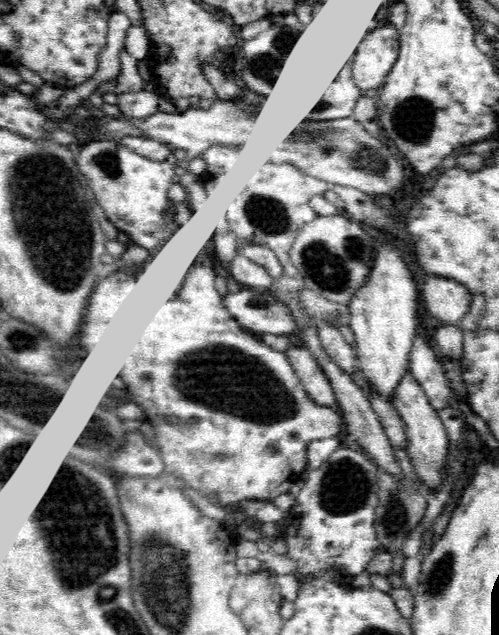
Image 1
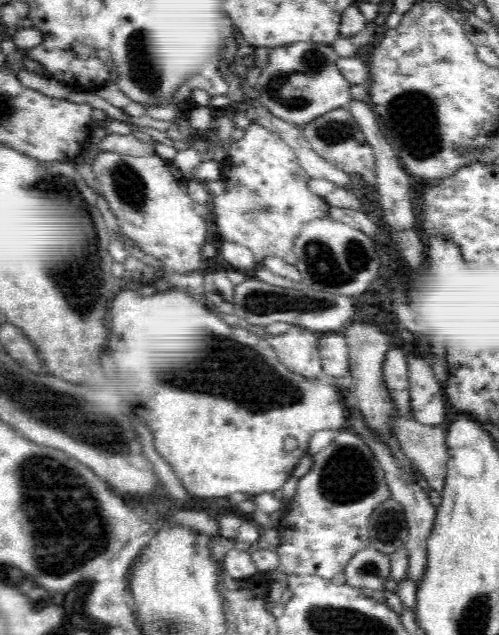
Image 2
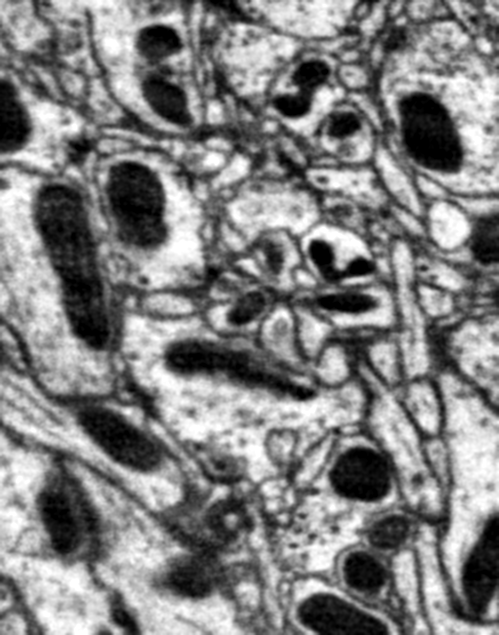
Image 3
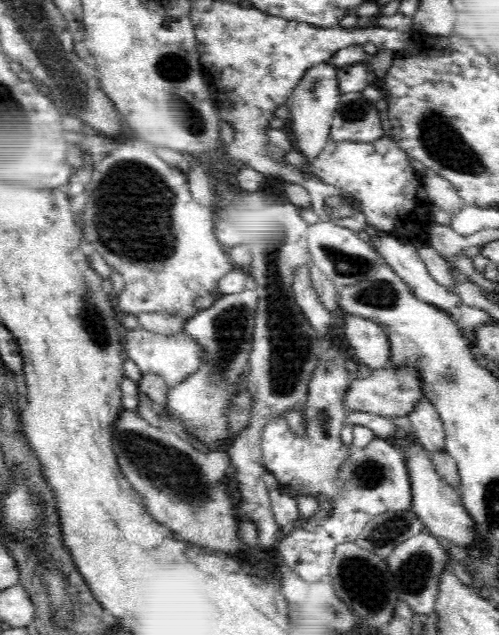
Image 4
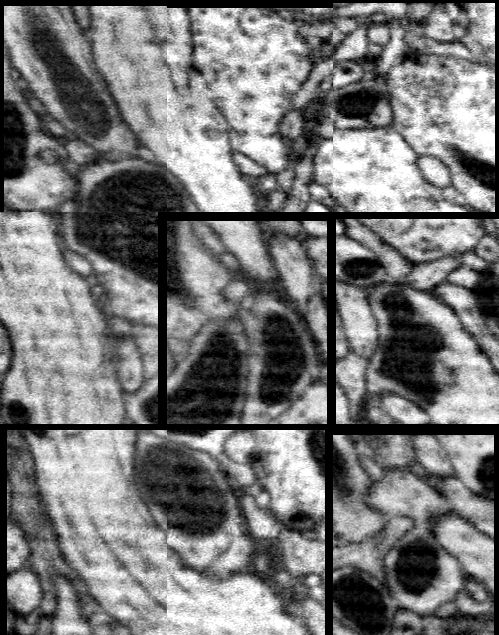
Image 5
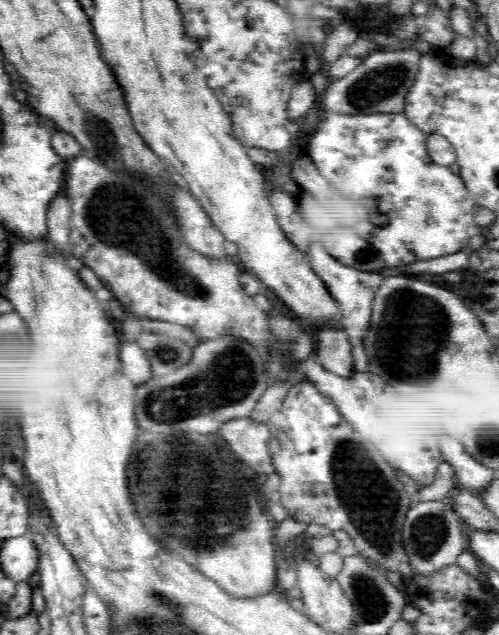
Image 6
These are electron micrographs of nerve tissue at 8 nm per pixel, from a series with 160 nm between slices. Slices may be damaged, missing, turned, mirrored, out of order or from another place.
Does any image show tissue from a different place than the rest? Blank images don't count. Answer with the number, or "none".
none

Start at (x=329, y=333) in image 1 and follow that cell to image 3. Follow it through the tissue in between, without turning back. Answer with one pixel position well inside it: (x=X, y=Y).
(x=335, y=366)

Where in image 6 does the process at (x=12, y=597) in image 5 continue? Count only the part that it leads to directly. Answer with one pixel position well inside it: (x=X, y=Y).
(x=19, y=558)

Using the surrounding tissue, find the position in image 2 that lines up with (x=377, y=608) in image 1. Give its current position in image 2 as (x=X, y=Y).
(x=372, y=605)

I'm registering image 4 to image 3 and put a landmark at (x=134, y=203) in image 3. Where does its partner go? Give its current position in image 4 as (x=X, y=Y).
(x=134, y=203)

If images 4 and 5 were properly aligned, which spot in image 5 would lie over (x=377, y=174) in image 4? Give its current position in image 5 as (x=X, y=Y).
(x=373, y=176)

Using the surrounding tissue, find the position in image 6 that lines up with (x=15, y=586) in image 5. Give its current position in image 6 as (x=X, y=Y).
(x=9, y=580)

